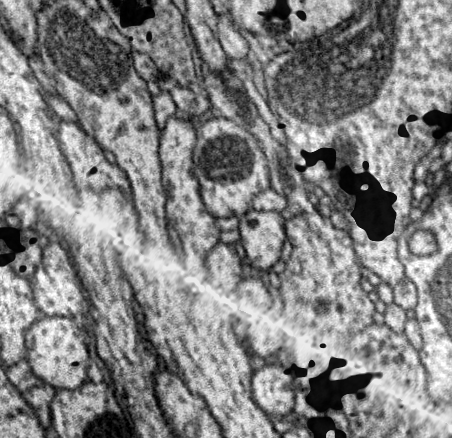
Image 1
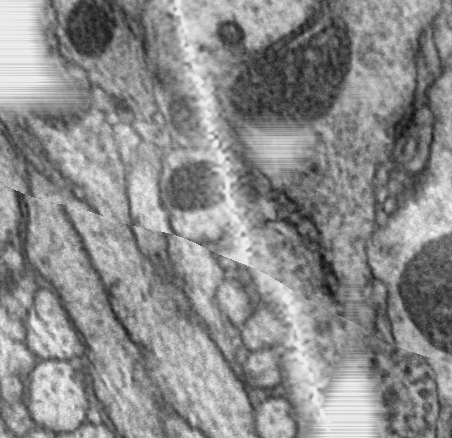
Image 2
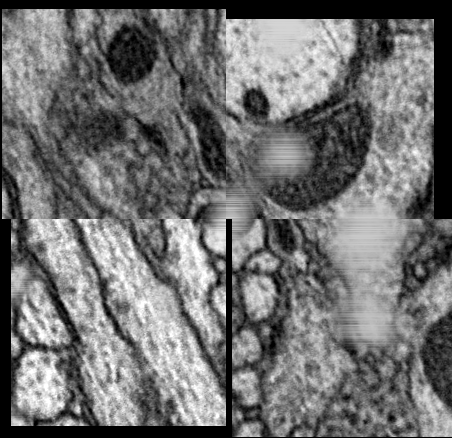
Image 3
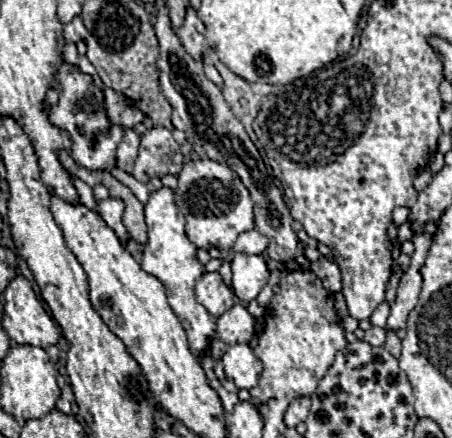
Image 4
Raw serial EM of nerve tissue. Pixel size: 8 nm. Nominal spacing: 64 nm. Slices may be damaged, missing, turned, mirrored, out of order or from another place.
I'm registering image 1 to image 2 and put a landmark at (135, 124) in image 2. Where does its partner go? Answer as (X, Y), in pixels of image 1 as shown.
(172, 93)

